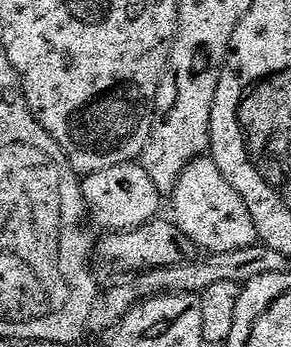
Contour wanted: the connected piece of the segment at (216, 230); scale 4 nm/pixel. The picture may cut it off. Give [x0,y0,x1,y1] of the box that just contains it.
[171,157,259,254]

